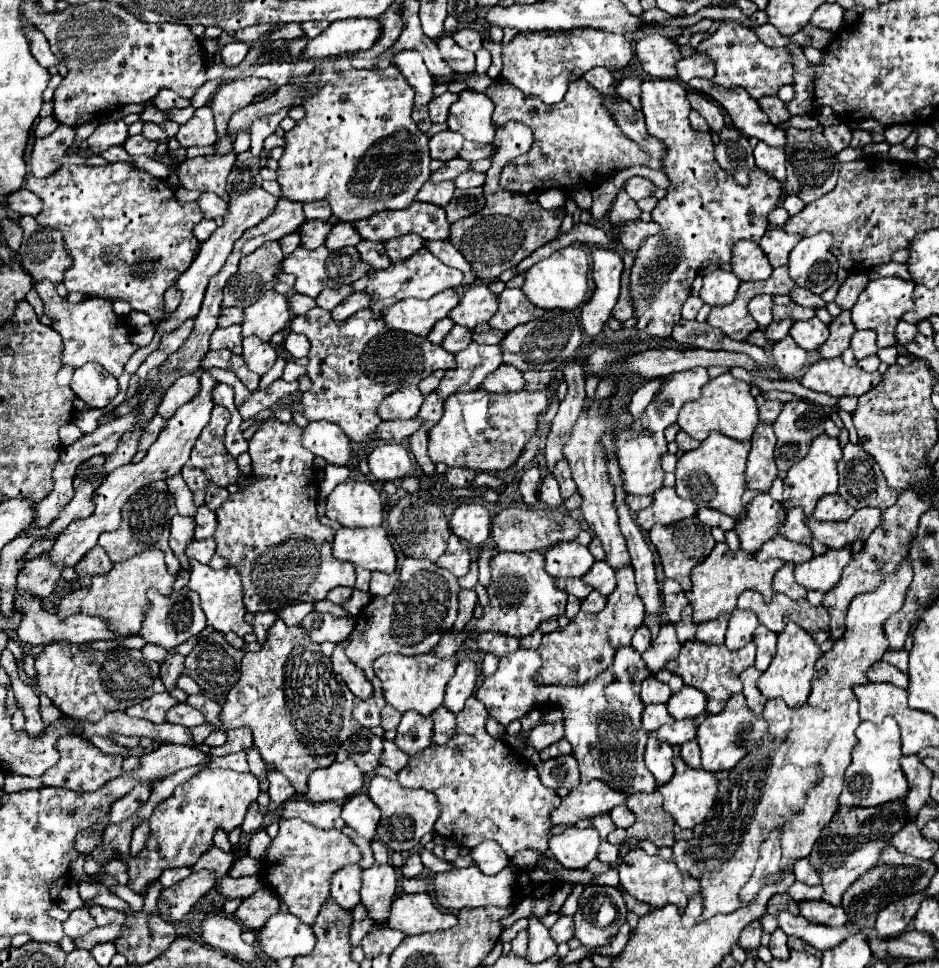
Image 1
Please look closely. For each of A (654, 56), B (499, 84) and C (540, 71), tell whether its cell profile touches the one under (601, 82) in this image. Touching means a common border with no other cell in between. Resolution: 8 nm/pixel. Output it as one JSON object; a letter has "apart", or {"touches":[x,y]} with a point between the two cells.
{"A":"apart","B":{"touches":[593,86]},"C":{"touches":[600,66]}}

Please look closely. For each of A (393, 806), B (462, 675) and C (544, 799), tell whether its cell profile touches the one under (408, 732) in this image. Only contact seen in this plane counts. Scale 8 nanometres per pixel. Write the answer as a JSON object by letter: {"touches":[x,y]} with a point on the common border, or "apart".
{"A":"apart","B":"apart","C":{"touches":[421,750]}}

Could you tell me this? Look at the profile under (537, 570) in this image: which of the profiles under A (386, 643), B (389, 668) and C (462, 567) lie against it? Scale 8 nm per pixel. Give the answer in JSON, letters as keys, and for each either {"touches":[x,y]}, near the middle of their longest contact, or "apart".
{"A":{"touches":[440,639]},"B":{"touches":[440,655]},"C":"apart"}

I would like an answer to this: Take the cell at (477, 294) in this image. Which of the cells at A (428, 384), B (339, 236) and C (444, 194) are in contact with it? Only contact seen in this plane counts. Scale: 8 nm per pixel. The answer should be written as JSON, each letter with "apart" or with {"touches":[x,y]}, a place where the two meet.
{"A":"apart","B":"apart","C":"apart"}

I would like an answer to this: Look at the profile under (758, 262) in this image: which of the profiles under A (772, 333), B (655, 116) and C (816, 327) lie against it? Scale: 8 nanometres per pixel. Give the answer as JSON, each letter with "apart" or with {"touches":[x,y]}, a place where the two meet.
{"A":"apart","B":{"touches":[738,241]},"C":"apart"}

